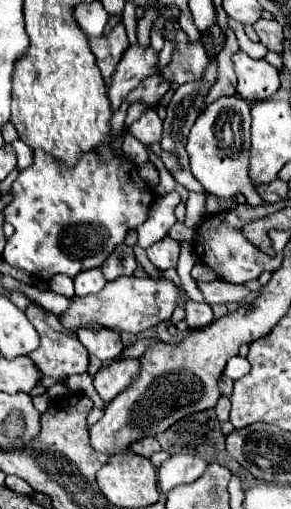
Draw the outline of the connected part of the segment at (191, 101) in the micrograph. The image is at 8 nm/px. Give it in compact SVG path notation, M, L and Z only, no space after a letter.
M210 57L208 67L204 69L202 81L180 85L168 105L168 115L164 119L164 135L162 135L160 147L178 157L182 171L190 171L188 153L186 153L188 133L190 133L194 121L198 119L198 115L206 107L204 99L218 77L216 69L218 69L216 57Z

